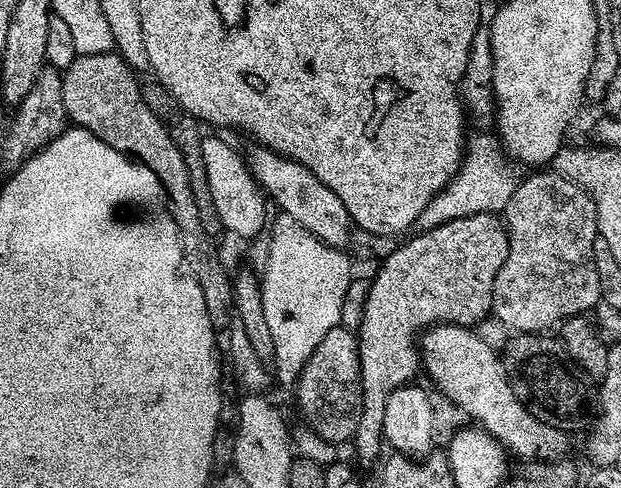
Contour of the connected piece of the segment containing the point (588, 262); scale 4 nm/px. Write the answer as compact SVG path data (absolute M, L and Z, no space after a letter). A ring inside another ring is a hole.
M543 169L538 173L531 173L527 180L516 186L513 197L509 197L509 205L501 212L507 228L509 253L505 257L505 265L501 265L501 273L497 273L497 281L493 281L493 301L491 309L494 318L499 318L511 333L547 333L558 328L559 324L572 315L587 315L595 306L599 307L601 300L601 284L598 281L597 266L594 265L593 239L599 235L599 226L595 216L595 206L582 187L575 184L574 179L566 179L564 175L556 175L554 170Z

